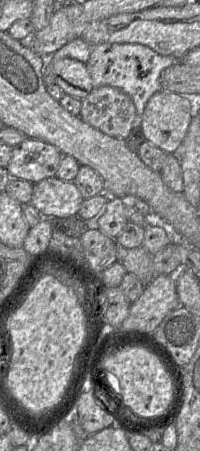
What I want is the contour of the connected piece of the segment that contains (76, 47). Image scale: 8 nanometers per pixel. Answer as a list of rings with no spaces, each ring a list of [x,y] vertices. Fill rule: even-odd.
[[[76,38],[56,52],[47,61],[54,61],[63,58],[78,60],[86,65],[92,78],[93,89],[103,86],[111,86],[122,90],[129,95],[136,108],[136,117],[131,131],[137,131],[141,127],[141,119],[149,99],[161,89],[161,72],[179,62],[173,56],[163,56],[151,48],[137,43],[102,43],[91,46],[81,38]]]

